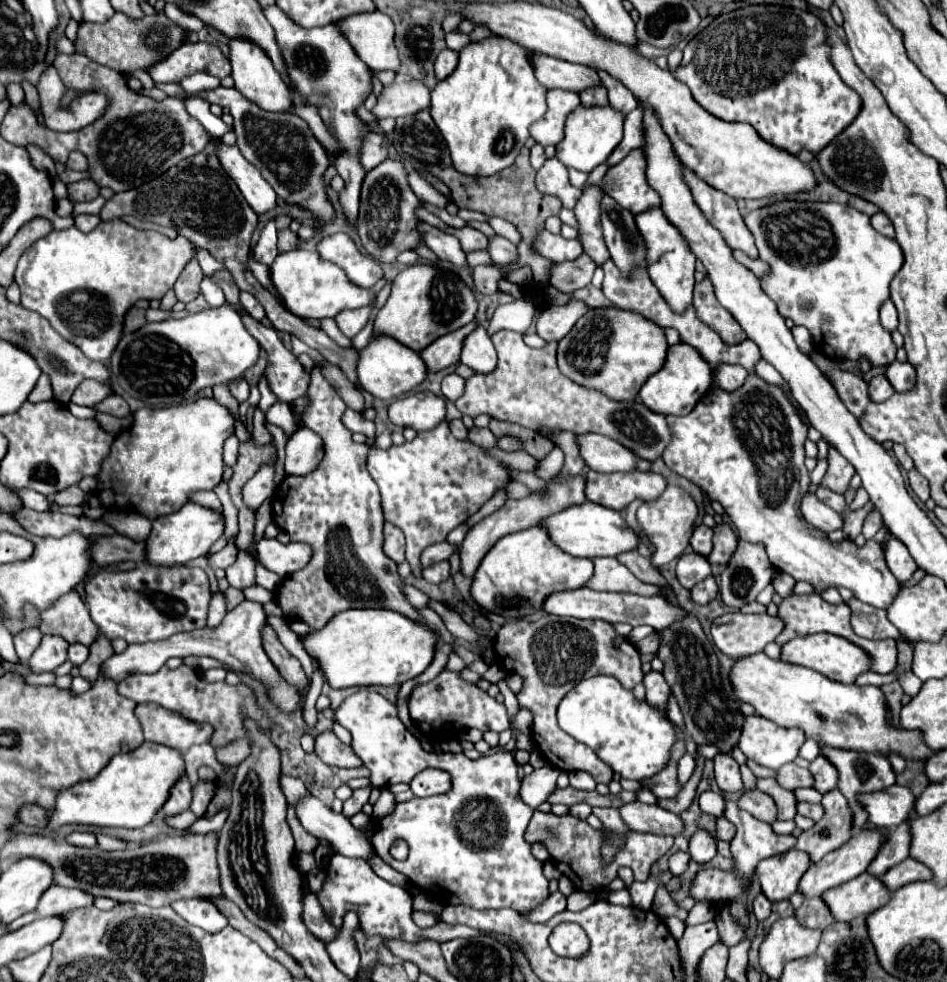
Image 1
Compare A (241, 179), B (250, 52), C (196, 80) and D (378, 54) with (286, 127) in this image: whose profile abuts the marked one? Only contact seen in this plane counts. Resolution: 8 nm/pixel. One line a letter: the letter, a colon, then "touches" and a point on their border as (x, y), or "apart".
A: touches (259, 170)
B: touches (256, 103)
C: touches (214, 88)
D: apart

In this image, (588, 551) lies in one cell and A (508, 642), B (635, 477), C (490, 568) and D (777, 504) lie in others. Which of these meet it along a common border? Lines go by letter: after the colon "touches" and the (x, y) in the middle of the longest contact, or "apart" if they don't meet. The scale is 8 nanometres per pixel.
A: apart
B: touches (602, 505)
C: touches (559, 547)
D: apart

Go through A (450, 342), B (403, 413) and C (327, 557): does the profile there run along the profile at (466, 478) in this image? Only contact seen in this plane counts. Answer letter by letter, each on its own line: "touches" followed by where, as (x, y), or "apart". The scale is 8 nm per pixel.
A: apart
B: touches (432, 428)
C: touches (375, 482)

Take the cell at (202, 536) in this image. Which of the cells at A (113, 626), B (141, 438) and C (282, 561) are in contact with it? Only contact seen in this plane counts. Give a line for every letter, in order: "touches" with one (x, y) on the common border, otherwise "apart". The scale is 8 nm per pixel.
A: touches (166, 565)
B: touches (171, 513)
C: apart

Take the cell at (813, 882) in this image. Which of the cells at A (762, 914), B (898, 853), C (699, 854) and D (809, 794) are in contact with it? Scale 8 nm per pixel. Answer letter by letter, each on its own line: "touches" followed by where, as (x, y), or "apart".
A: apart
B: touches (877, 853)
C: apart
D: apart

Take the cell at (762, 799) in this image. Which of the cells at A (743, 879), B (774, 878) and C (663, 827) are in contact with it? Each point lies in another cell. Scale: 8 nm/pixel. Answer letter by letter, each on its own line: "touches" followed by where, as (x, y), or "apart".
A: touches (750, 814)
B: apart
C: apart

